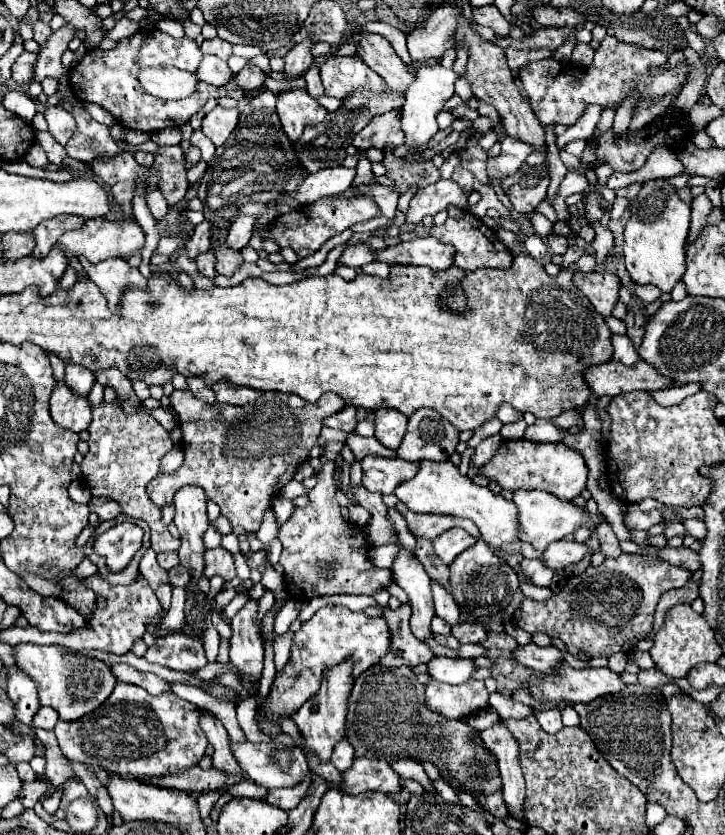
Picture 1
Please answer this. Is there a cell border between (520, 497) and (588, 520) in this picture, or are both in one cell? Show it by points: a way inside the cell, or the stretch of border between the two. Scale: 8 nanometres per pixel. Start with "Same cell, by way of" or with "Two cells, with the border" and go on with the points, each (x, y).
Same cell, by way of (535, 511)

